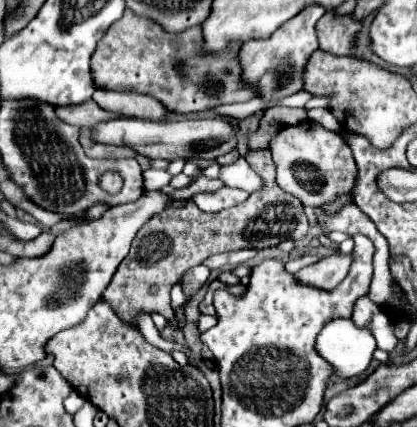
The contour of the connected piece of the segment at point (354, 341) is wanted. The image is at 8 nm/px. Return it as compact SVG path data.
M351 319L327 323L317 337L317 351L331 363L335 375L343 379L361 375L373 361L375 347L369 329L355 327Z

